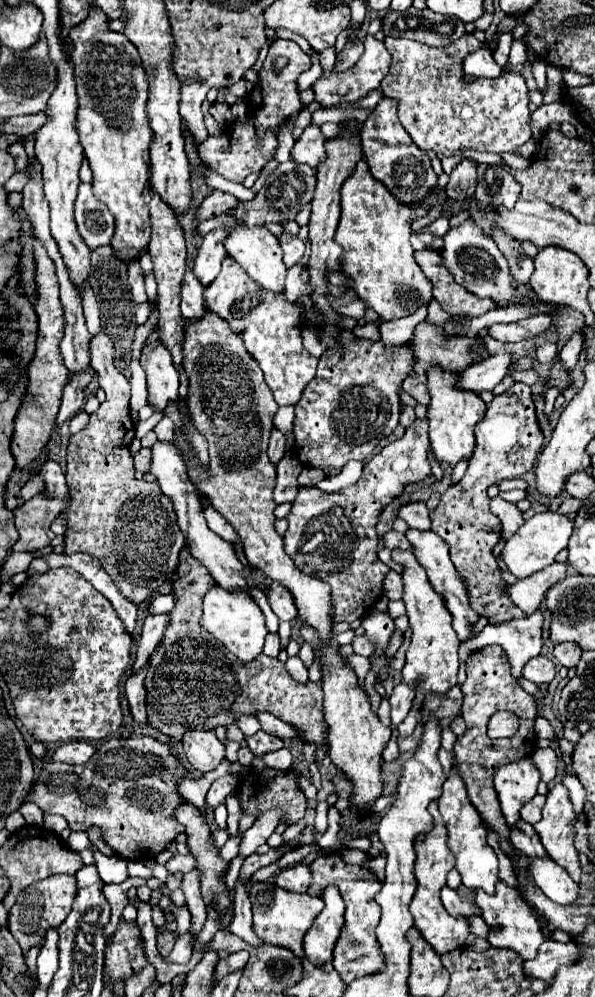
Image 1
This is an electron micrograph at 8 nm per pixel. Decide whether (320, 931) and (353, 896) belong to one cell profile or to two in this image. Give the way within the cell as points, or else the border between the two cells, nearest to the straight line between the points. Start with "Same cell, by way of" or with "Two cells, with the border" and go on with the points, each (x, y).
Two cells, with the border (321, 896), (329, 886), (336, 886), (340, 890), (340, 895), (345, 903), (344, 925), (342, 925), (337, 943), (334, 945), (332, 962)

